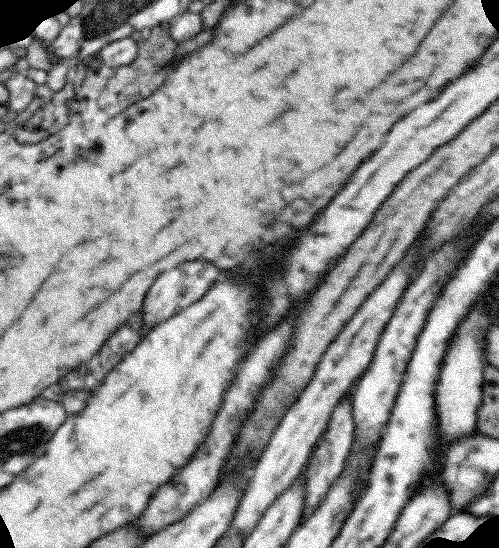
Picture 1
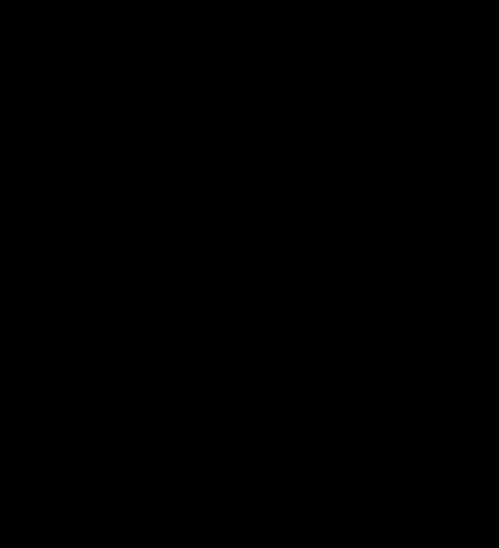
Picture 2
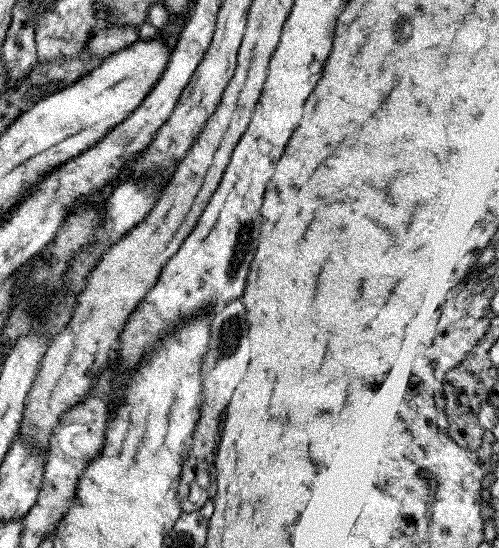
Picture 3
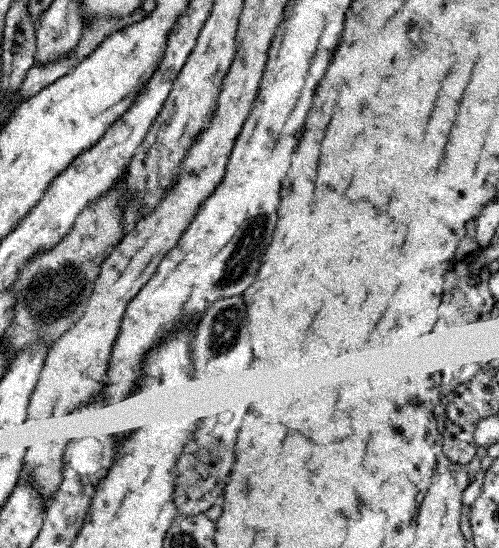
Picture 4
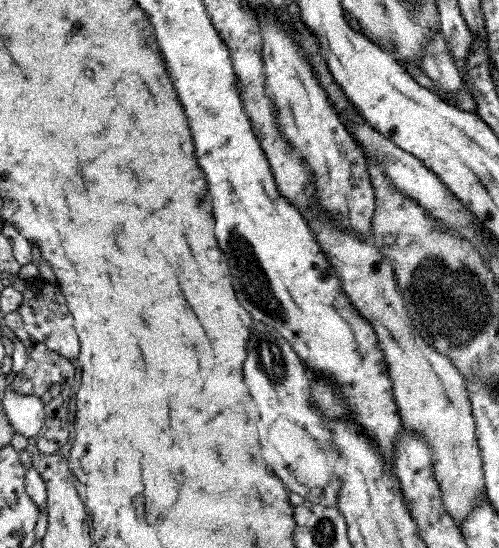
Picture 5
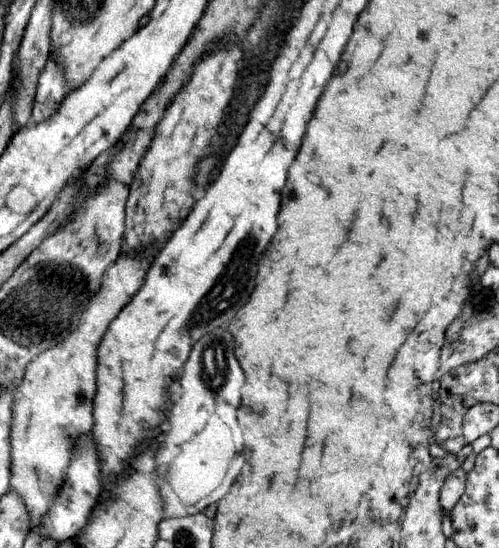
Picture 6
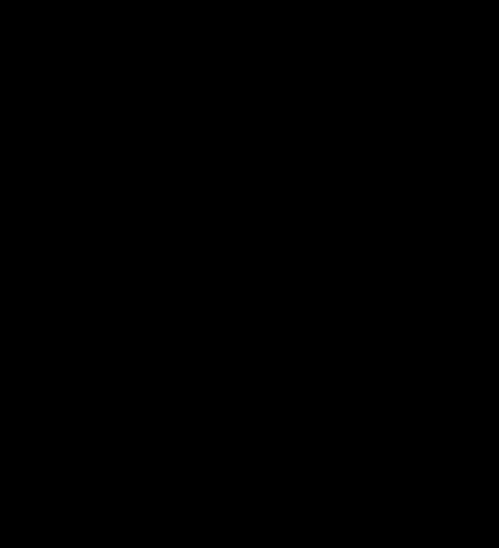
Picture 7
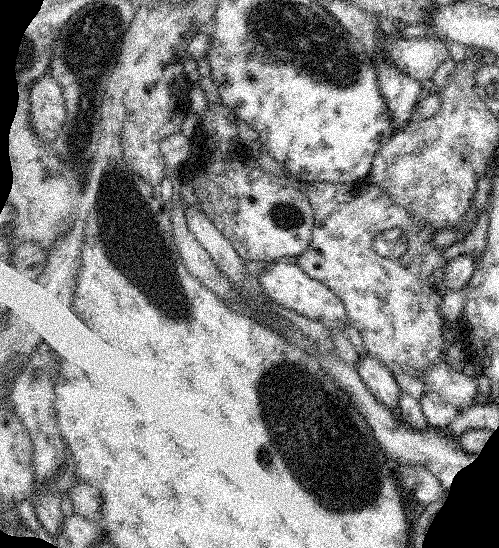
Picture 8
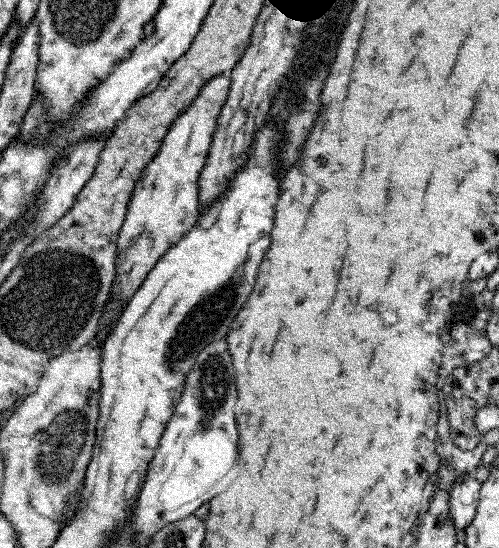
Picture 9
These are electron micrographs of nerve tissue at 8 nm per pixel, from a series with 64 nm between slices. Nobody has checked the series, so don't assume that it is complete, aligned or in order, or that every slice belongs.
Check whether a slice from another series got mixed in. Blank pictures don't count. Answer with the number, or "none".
8

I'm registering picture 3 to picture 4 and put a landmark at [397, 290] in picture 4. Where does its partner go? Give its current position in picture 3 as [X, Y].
[388, 300]

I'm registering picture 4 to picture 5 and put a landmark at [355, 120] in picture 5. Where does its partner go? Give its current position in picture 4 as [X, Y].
[142, 112]

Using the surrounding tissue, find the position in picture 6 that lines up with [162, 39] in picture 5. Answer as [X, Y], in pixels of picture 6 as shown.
[345, 37]

